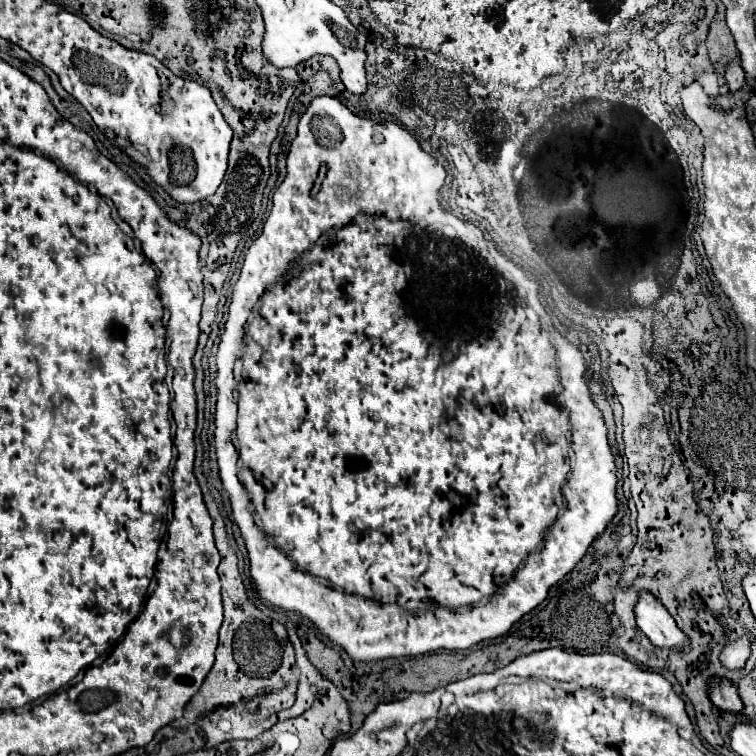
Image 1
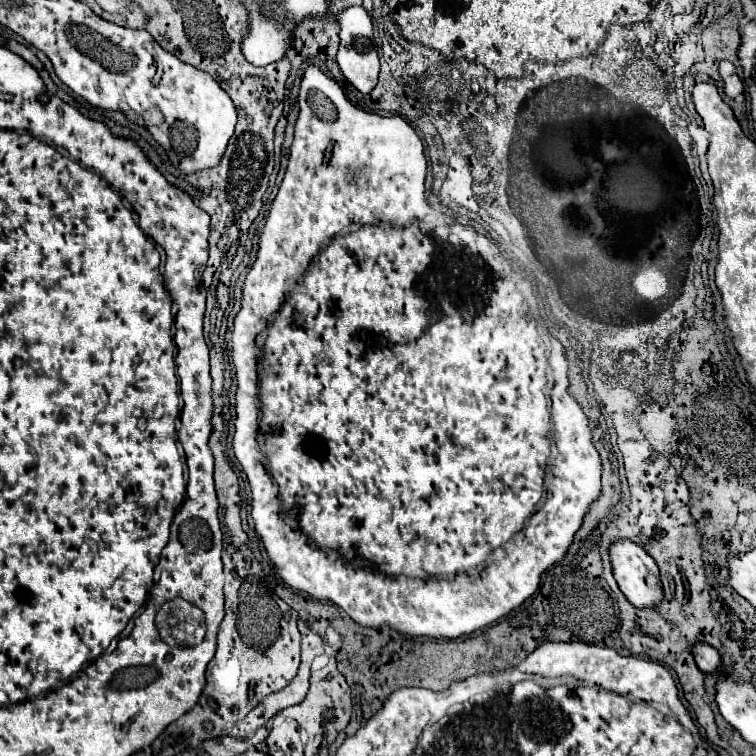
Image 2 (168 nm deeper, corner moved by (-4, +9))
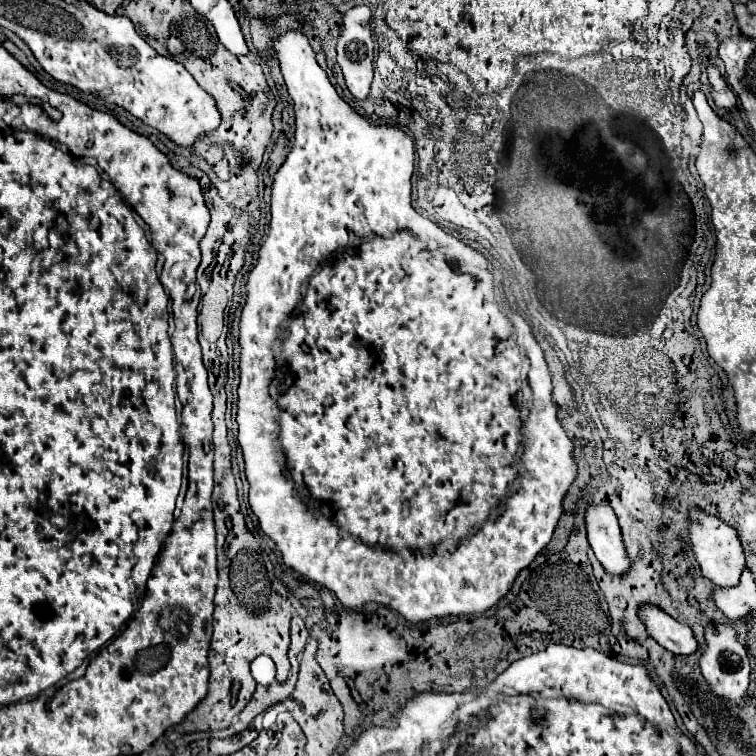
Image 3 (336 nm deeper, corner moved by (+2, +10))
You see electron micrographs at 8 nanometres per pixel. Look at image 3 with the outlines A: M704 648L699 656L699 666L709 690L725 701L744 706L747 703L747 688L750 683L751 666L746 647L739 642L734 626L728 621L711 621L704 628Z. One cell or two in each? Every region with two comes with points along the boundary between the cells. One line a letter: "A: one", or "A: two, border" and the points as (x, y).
A: one

